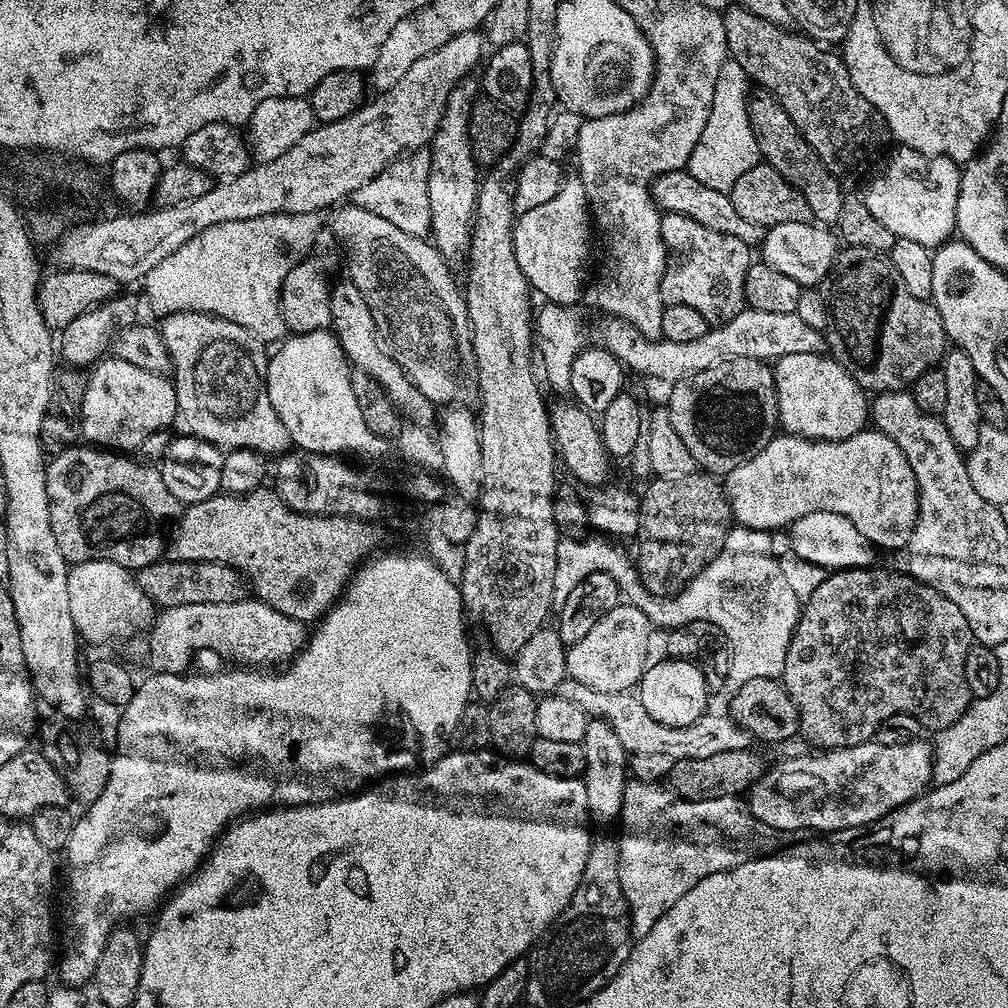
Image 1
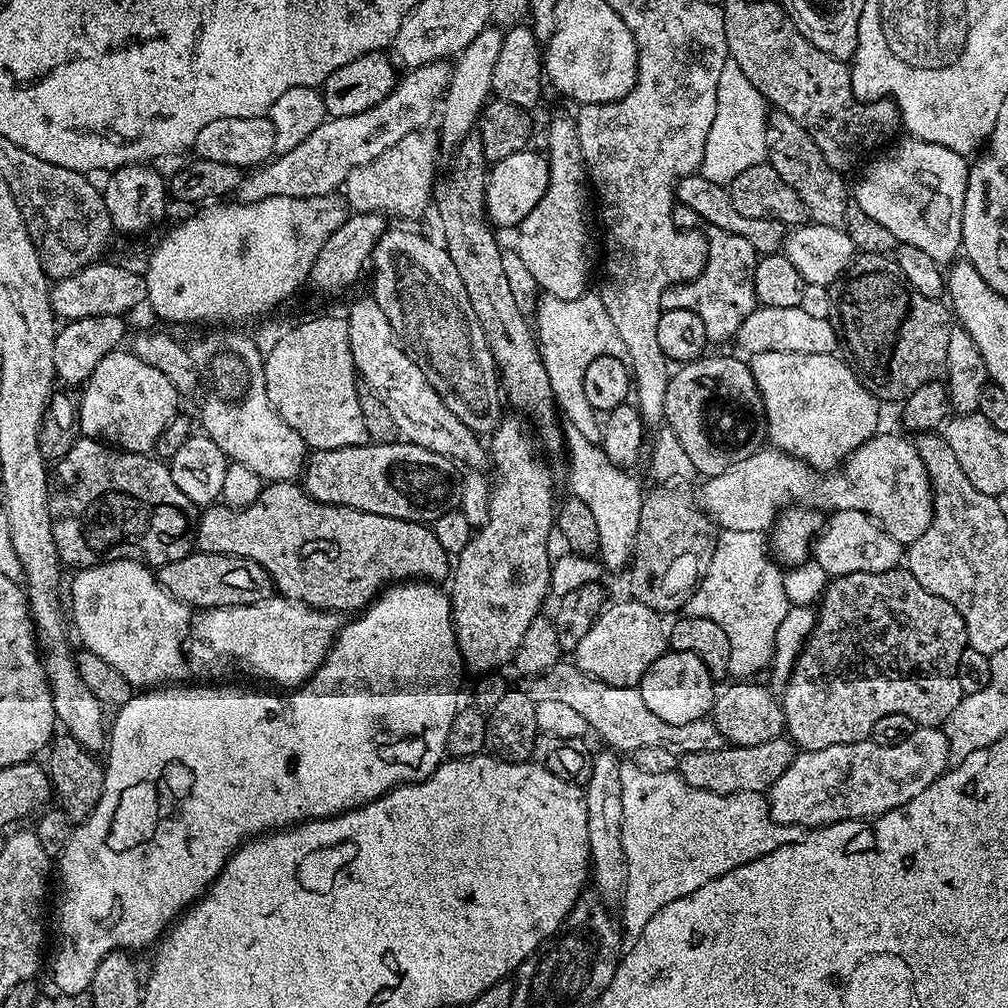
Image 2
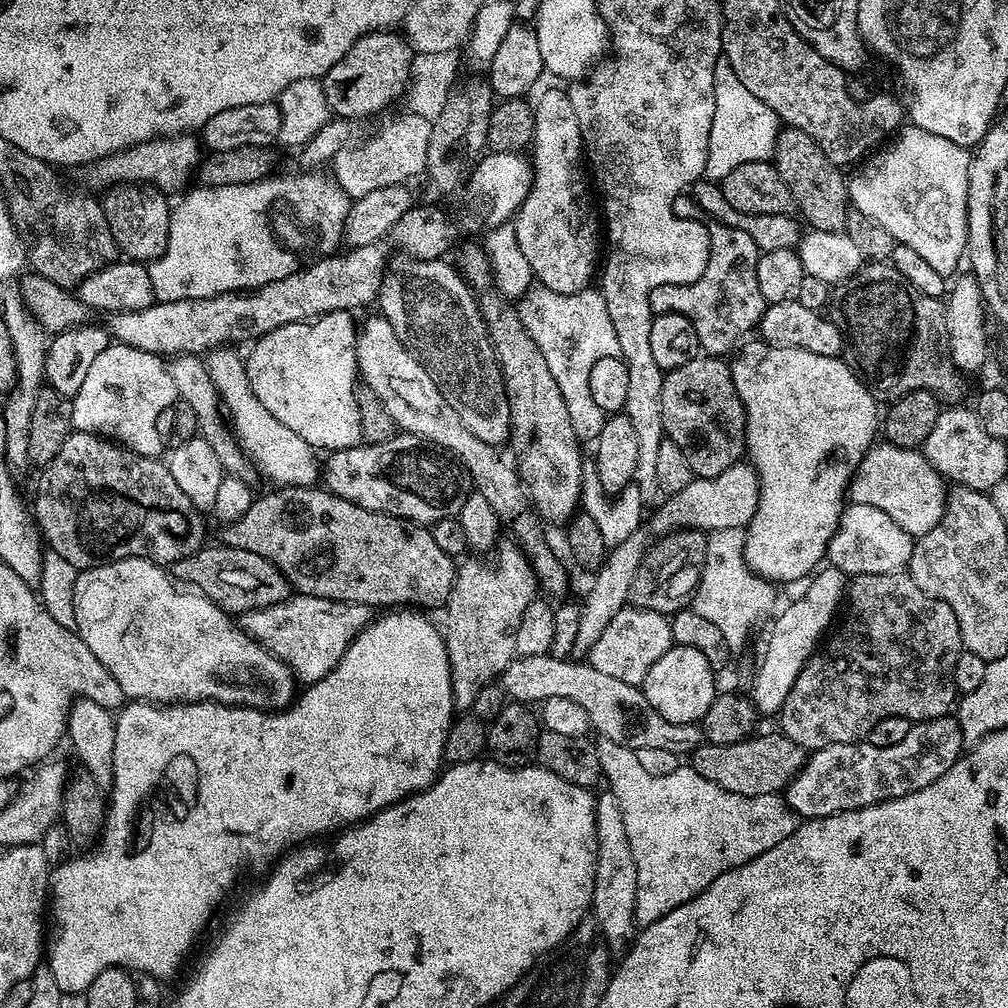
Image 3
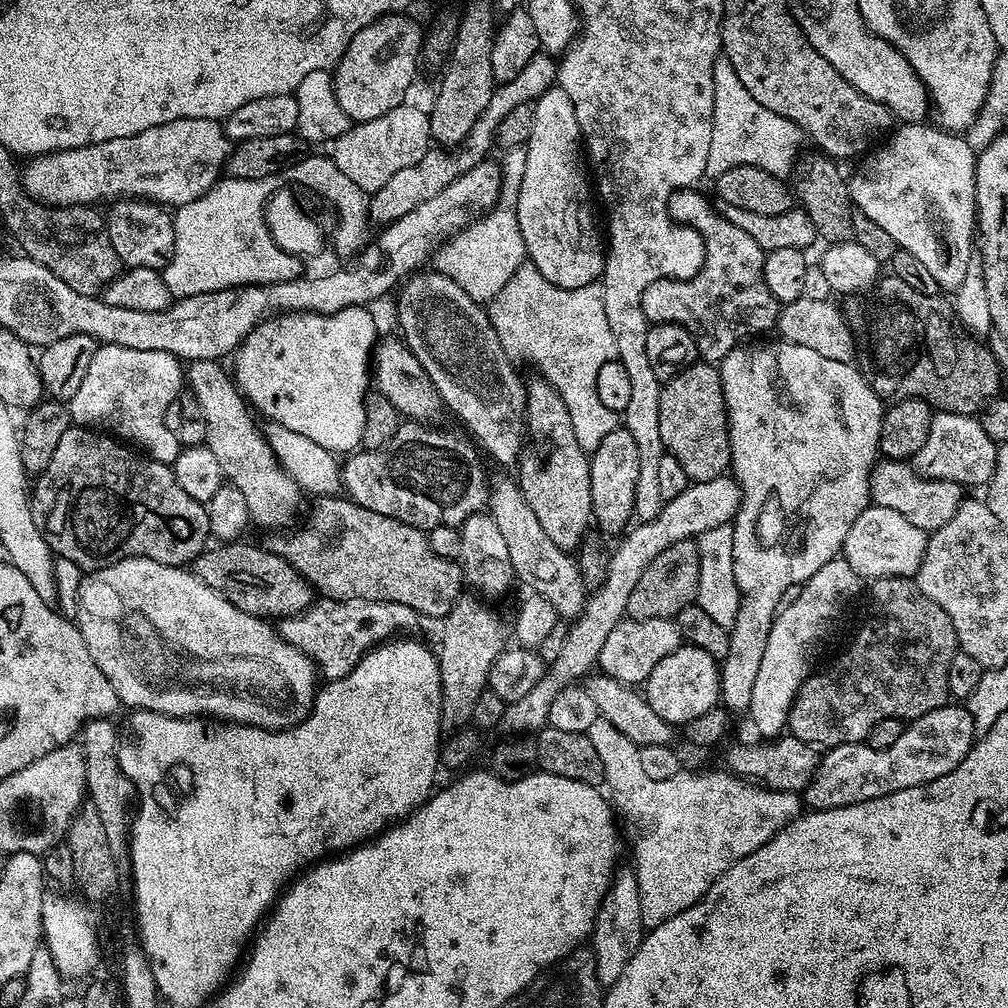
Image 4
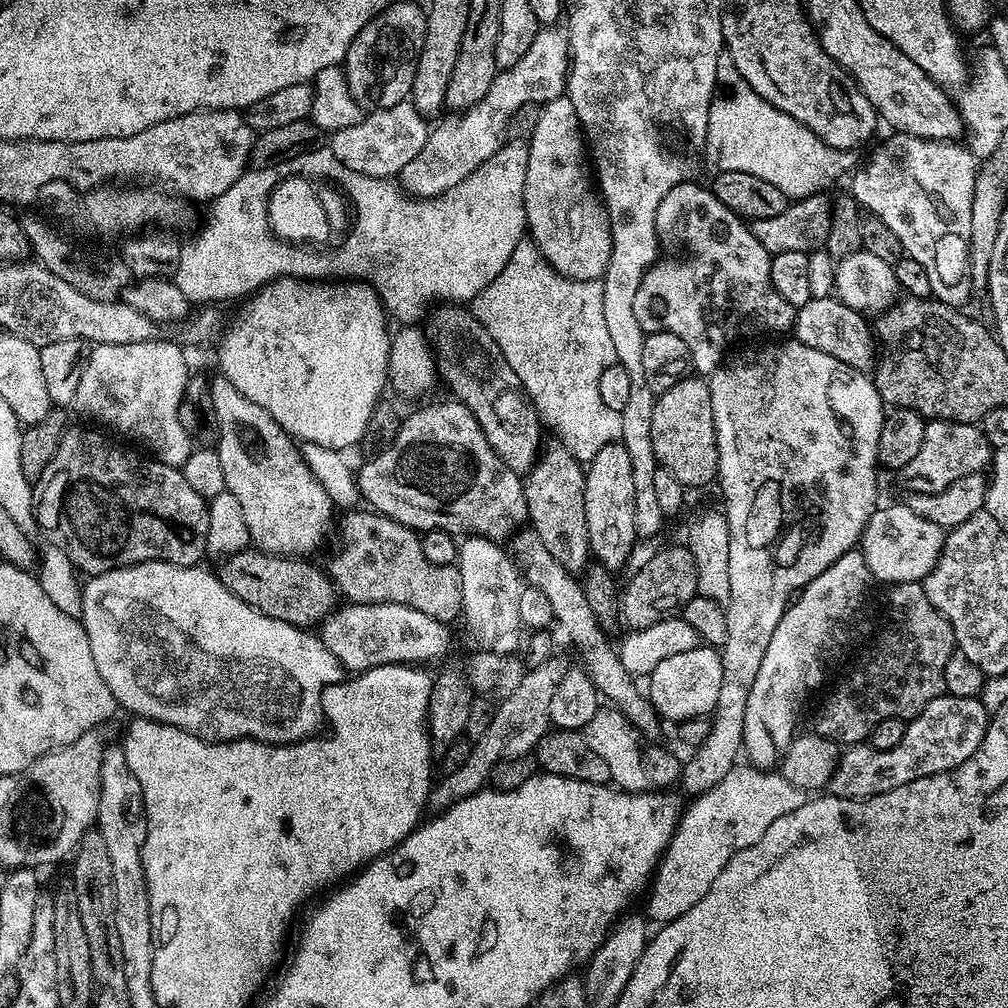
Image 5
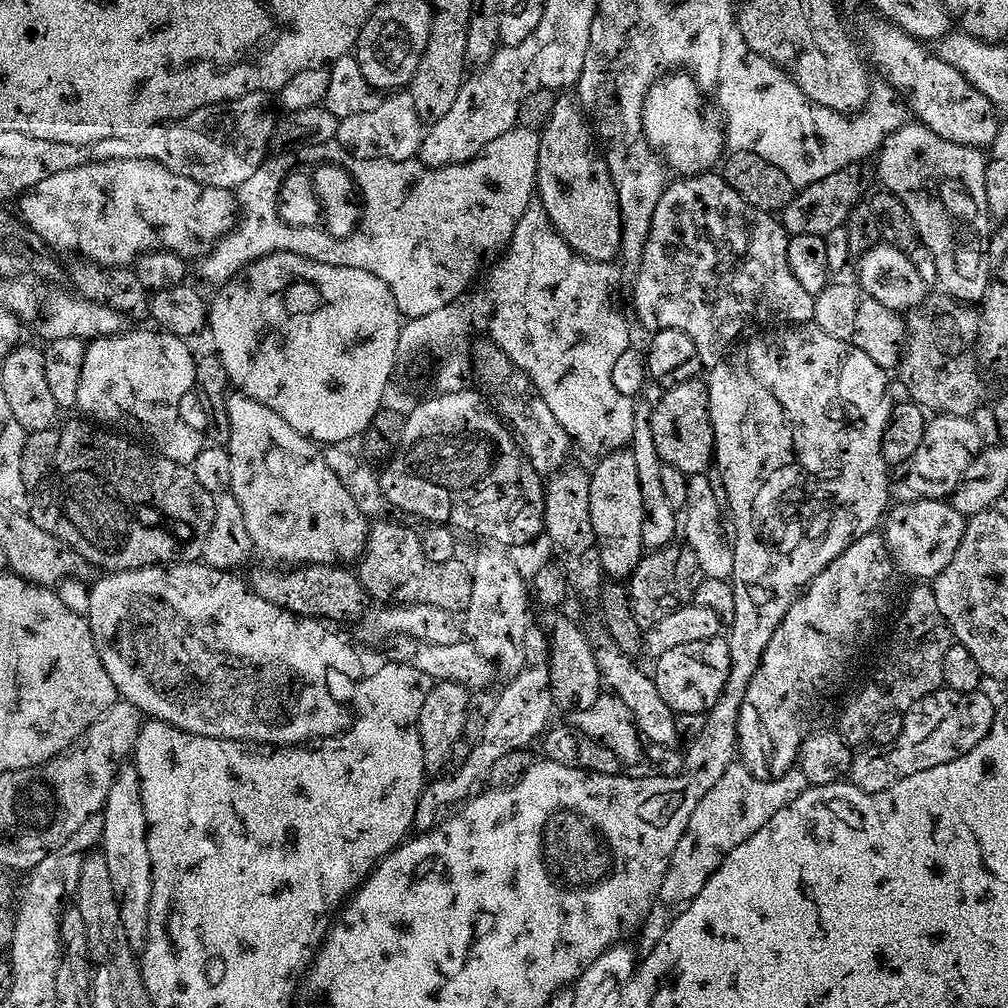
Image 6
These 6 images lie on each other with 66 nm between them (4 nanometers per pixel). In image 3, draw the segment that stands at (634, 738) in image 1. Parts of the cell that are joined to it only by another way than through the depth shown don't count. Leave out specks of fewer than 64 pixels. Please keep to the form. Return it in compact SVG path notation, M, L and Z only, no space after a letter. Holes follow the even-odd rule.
M551 655L517 656L506 666L498 683L509 701L525 706L539 705L550 698L570 698L578 702L578 706L586 710L589 725L595 731L597 728L603 739L625 744L627 748L670 750L675 756L683 757L702 744L699 723L670 722L670 718L662 718L662 714L646 702L637 685L622 682L611 674L602 674L602 670L594 670L587 662L579 662L576 658L559 660Z

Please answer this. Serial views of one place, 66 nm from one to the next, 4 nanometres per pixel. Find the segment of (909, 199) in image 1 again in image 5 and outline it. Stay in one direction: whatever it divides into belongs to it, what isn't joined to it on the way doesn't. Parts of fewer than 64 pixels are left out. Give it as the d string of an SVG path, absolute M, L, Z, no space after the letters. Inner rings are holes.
M902 132L899 134L892 134L892 137L865 162L864 168L857 167L855 169L856 177L852 180L852 192L850 192L851 199L855 200L857 204L863 206L871 215L876 216L886 226L890 226L890 230L894 230L894 234L899 238L901 245L905 249L912 248L915 244L925 244L926 247L932 251L932 268L934 273L934 280L937 285L940 284L944 288L948 288L947 299L952 302L960 302L956 300L964 300L968 295L974 292L972 287L972 267L970 266L970 242L971 242L971 211L974 205L975 198L975 182L978 171L978 161L973 156L972 151L968 149L963 143L953 142L952 140L932 140L926 136L915 136L910 132Z

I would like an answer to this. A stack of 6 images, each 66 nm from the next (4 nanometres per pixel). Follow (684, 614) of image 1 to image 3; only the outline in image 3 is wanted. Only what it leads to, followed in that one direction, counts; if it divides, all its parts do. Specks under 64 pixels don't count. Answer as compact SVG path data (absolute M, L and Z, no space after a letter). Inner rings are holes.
M744 528L714 530L707 533L706 562L700 584L696 588L696 595L692 597L690 605L694 611L702 614L702 618L714 622L714 626L722 630L722 638L726 638L734 654L740 654L743 650L752 627L759 620L769 619L768 611L772 607L777 607L776 598L778 600L778 592L773 581L763 580L750 570L744 557L744 533Z

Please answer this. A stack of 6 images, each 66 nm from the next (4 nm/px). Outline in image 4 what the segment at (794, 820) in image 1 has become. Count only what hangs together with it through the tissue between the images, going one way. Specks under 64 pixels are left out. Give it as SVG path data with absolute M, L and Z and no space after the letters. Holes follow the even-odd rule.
M949 702L911 721L902 738L886 750L874 750L867 742L827 749L819 757L817 770L802 792L803 803L812 810L830 810L870 802L910 786L929 784L959 766L977 739L978 729L967 707L960 702Z

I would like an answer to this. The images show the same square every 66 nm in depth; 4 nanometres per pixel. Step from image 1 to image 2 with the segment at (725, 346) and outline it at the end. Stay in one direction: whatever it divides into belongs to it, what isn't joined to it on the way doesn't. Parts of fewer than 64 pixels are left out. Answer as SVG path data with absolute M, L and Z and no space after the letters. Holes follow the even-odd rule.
M758 306L736 330L734 344L745 354L782 350L786 354L833 354L838 348L838 329L829 318L813 318L800 306Z

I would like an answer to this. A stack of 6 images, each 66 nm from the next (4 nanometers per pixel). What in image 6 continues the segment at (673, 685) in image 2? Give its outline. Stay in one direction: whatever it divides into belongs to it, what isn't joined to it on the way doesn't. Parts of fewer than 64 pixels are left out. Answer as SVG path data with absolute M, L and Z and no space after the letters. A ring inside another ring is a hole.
M720 636L702 642L685 642L682 646L673 646L666 650L666 654L655 657L654 664L654 679L658 692L674 713L709 712L714 702L718 702L718 694L722 694L722 686L726 686L726 678L732 665L727 639Z

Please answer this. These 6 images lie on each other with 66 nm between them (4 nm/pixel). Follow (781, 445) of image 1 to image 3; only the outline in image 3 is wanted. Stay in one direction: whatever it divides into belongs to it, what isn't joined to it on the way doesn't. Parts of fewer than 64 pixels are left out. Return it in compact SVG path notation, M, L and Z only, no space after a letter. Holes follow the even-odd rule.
M887 442L877 443L868 449L850 485L850 496L855 503L874 506L882 514L898 522L906 534L913 538L925 536L944 513L948 501L949 485L943 476L925 460L923 451L894 446ZM741 462L722 470L714 478L694 478L690 486L671 493L668 500L652 517L646 520L646 528L653 532L653 537L665 536L682 528L694 528L705 534L714 530L744 528L754 518L758 498L760 497L760 480L756 477L751 463Z

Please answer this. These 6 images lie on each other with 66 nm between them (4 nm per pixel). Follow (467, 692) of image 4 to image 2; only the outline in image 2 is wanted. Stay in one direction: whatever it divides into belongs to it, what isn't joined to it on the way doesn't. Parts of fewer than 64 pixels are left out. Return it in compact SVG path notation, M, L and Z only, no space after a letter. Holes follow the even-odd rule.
M519 415L501 419L497 423L490 439L490 468L496 471L496 477L492 476L490 480L490 491L488 494L489 510L488 517L484 525L473 535L472 541L460 551L458 559L450 572L450 599L452 601L452 624L456 627L456 645L460 648L460 657L464 660L465 669L469 673L487 674L503 669L503 664L511 665L516 658L518 646L522 646L522 638L526 636L526 629L529 628L530 622L534 622L536 616L541 615L544 599L549 599L550 589L552 587L552 566L553 557L548 557L548 535L554 532L554 500L552 504L552 476L548 473L546 465L540 461L540 456L536 453L537 445L533 437L524 433L524 428L520 425L521 417Z

